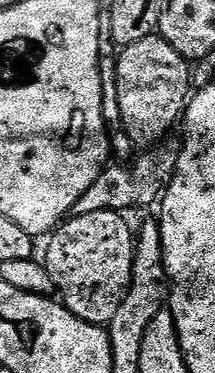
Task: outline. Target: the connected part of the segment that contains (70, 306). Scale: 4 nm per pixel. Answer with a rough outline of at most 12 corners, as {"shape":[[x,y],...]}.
{"shape":[[120,212],[71,215],[44,263],[66,308],[109,325],[130,288]]}

